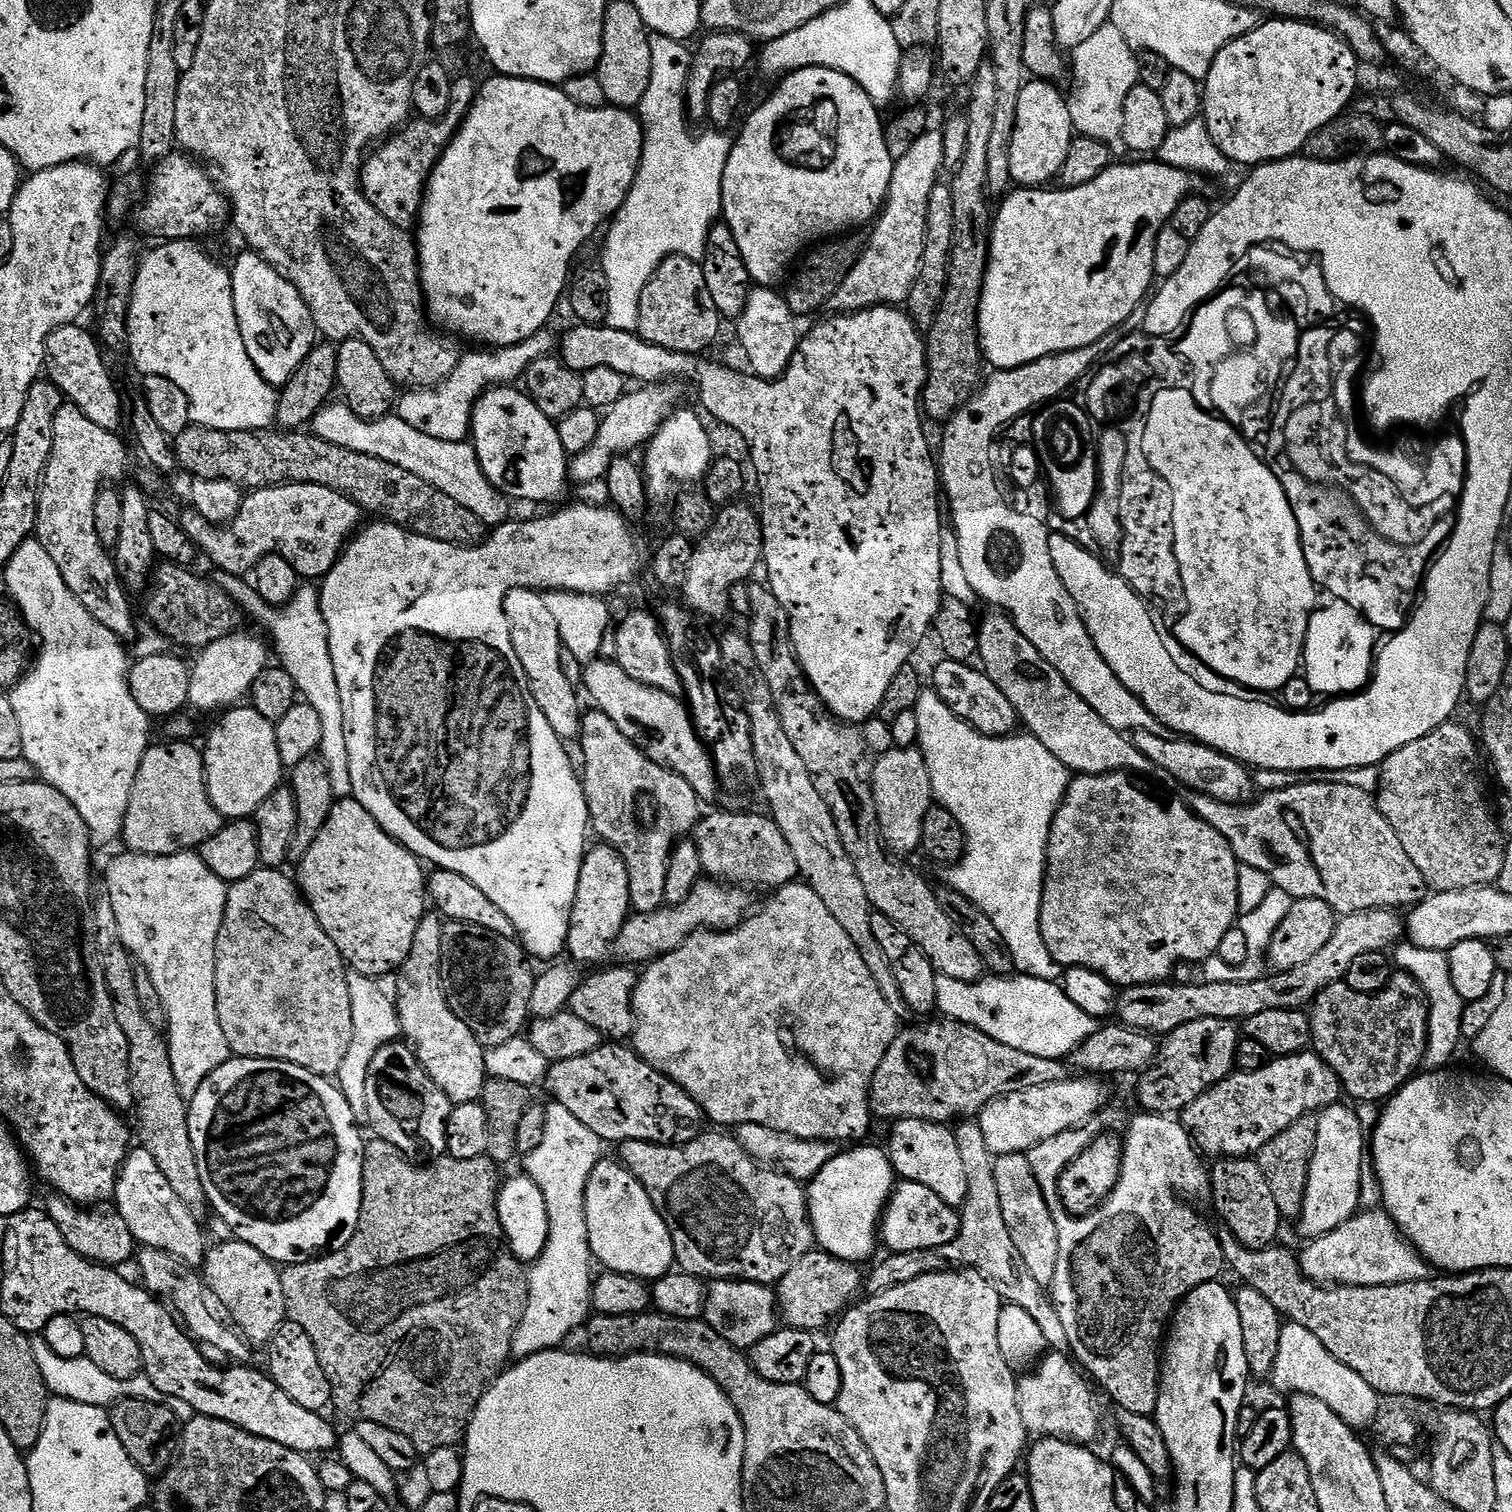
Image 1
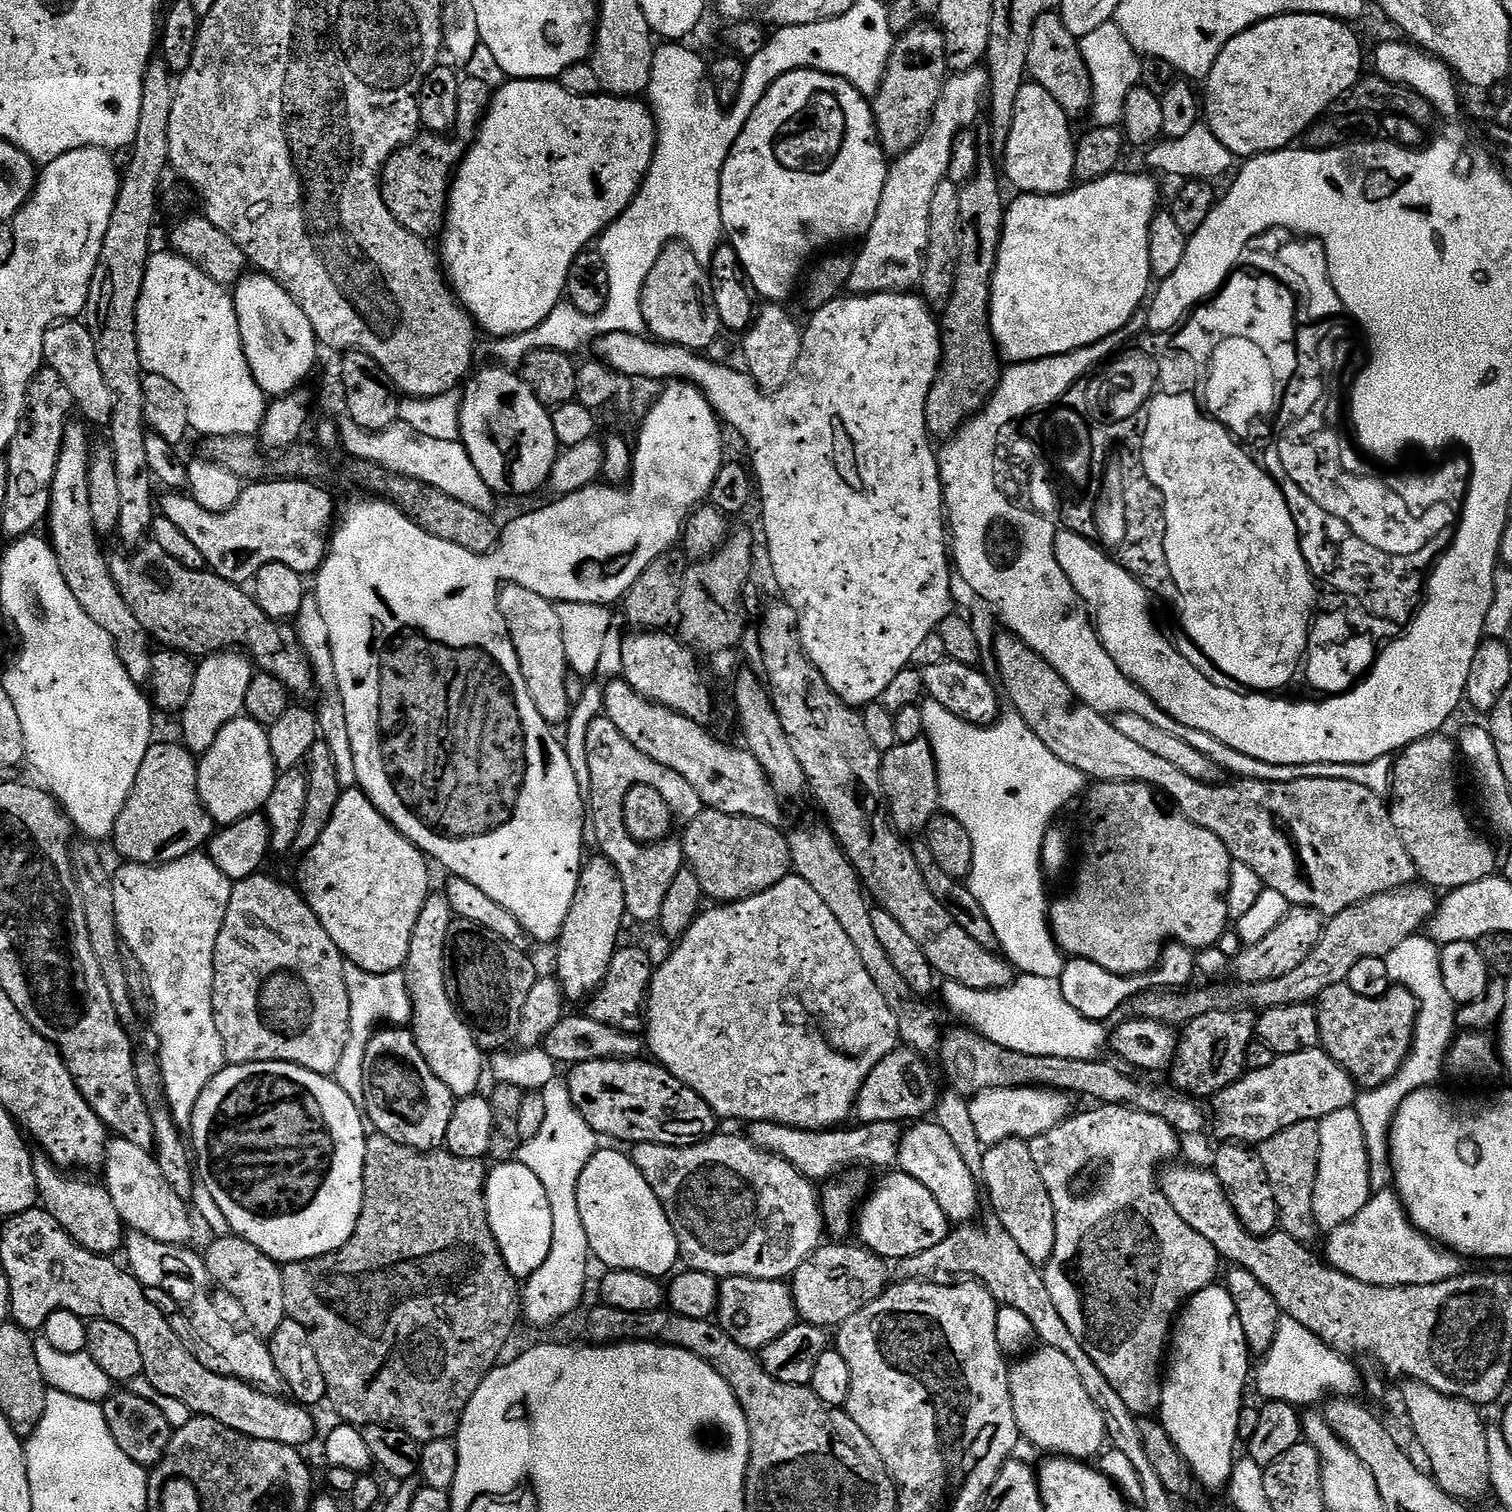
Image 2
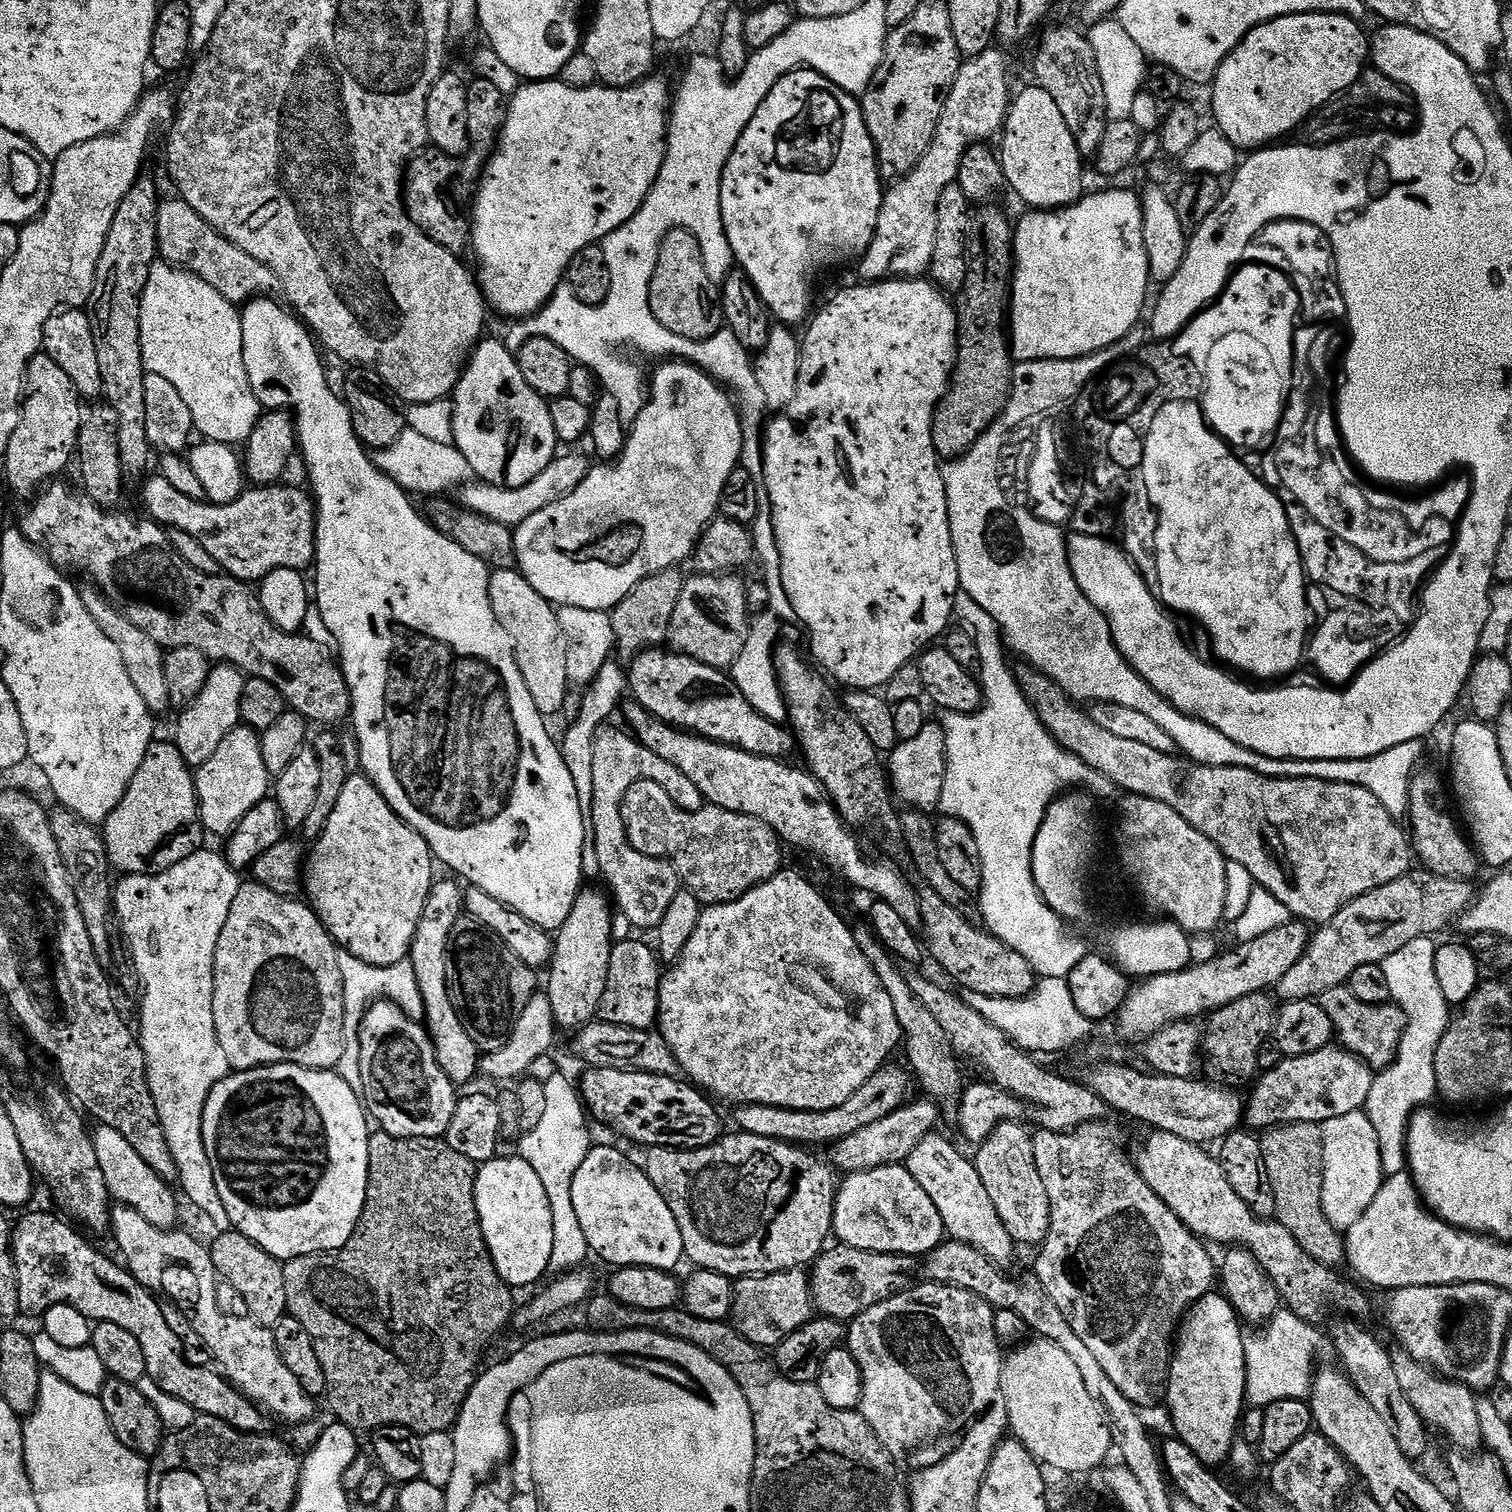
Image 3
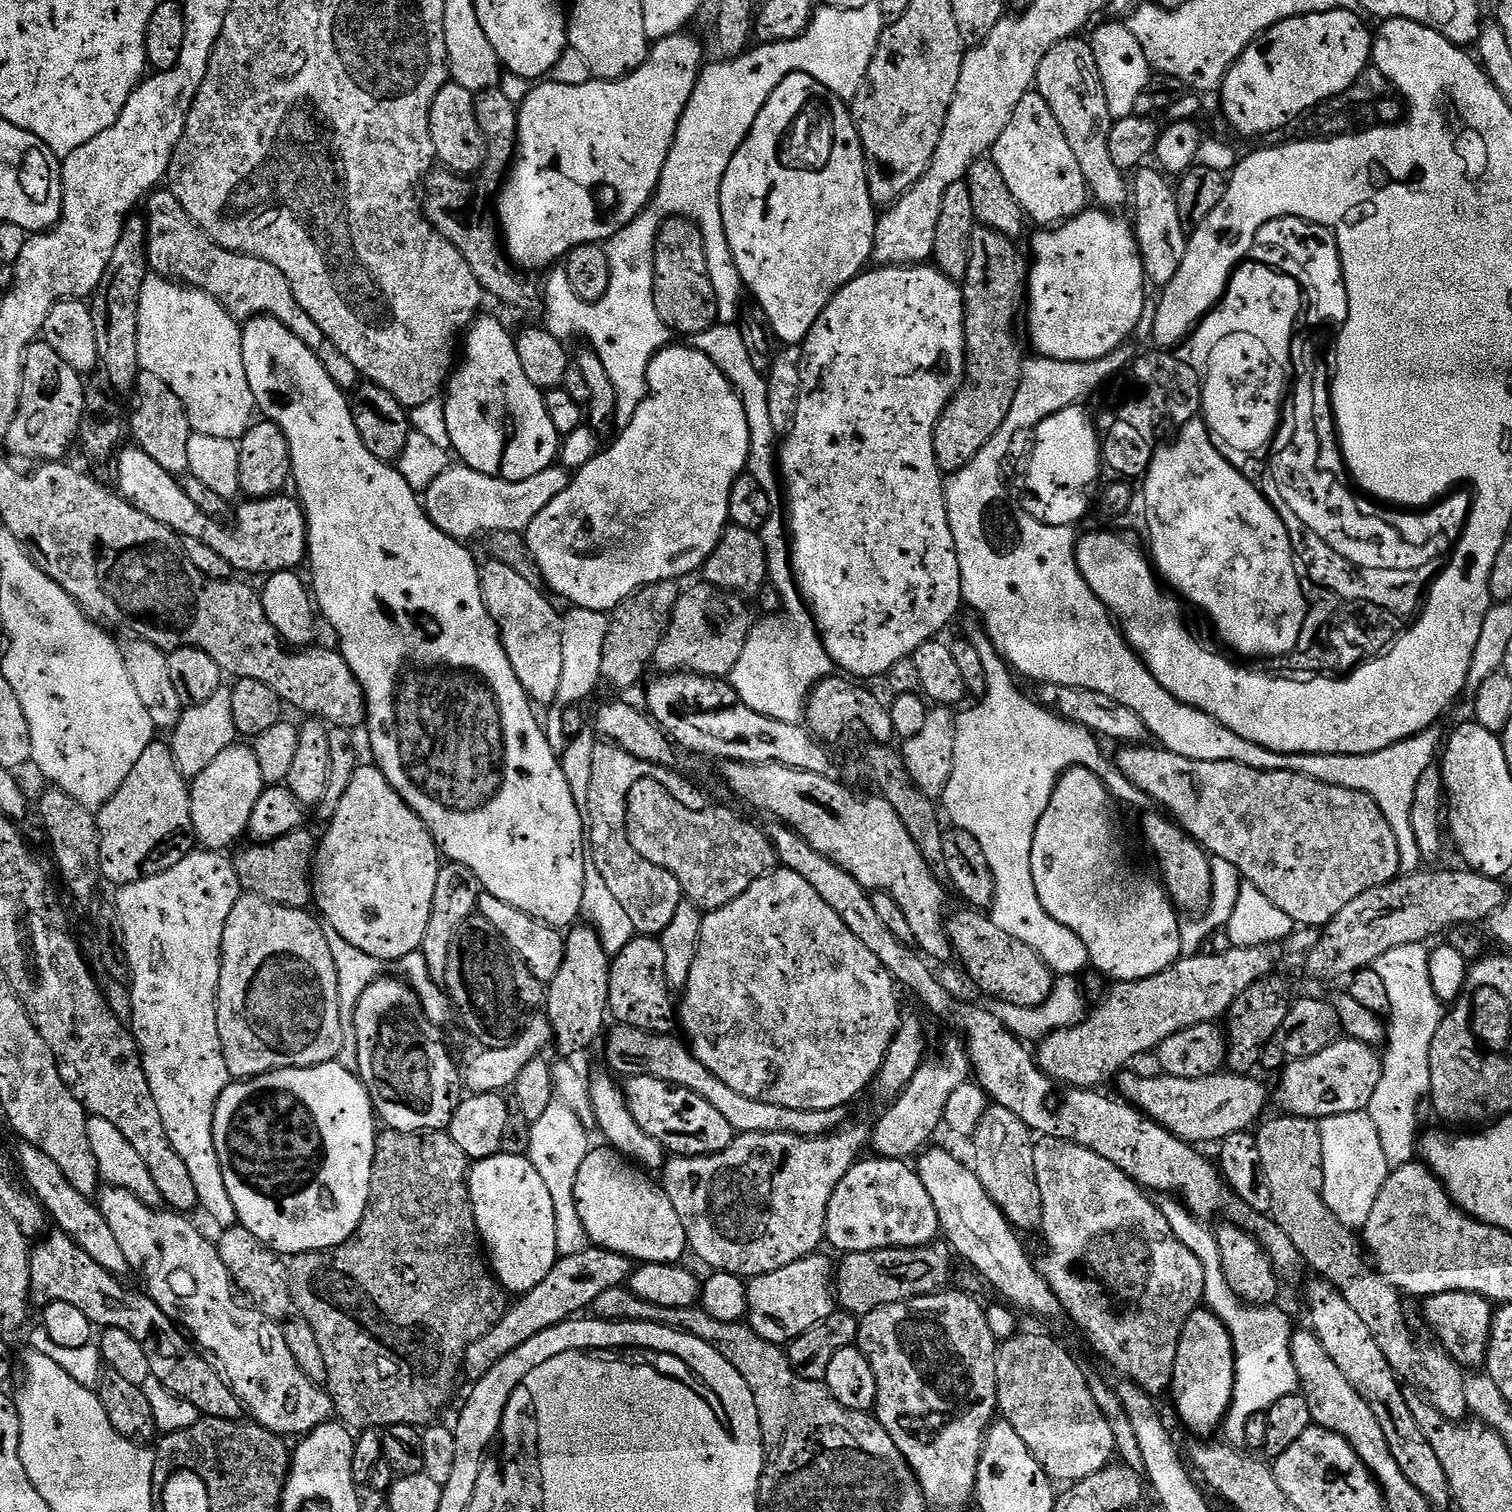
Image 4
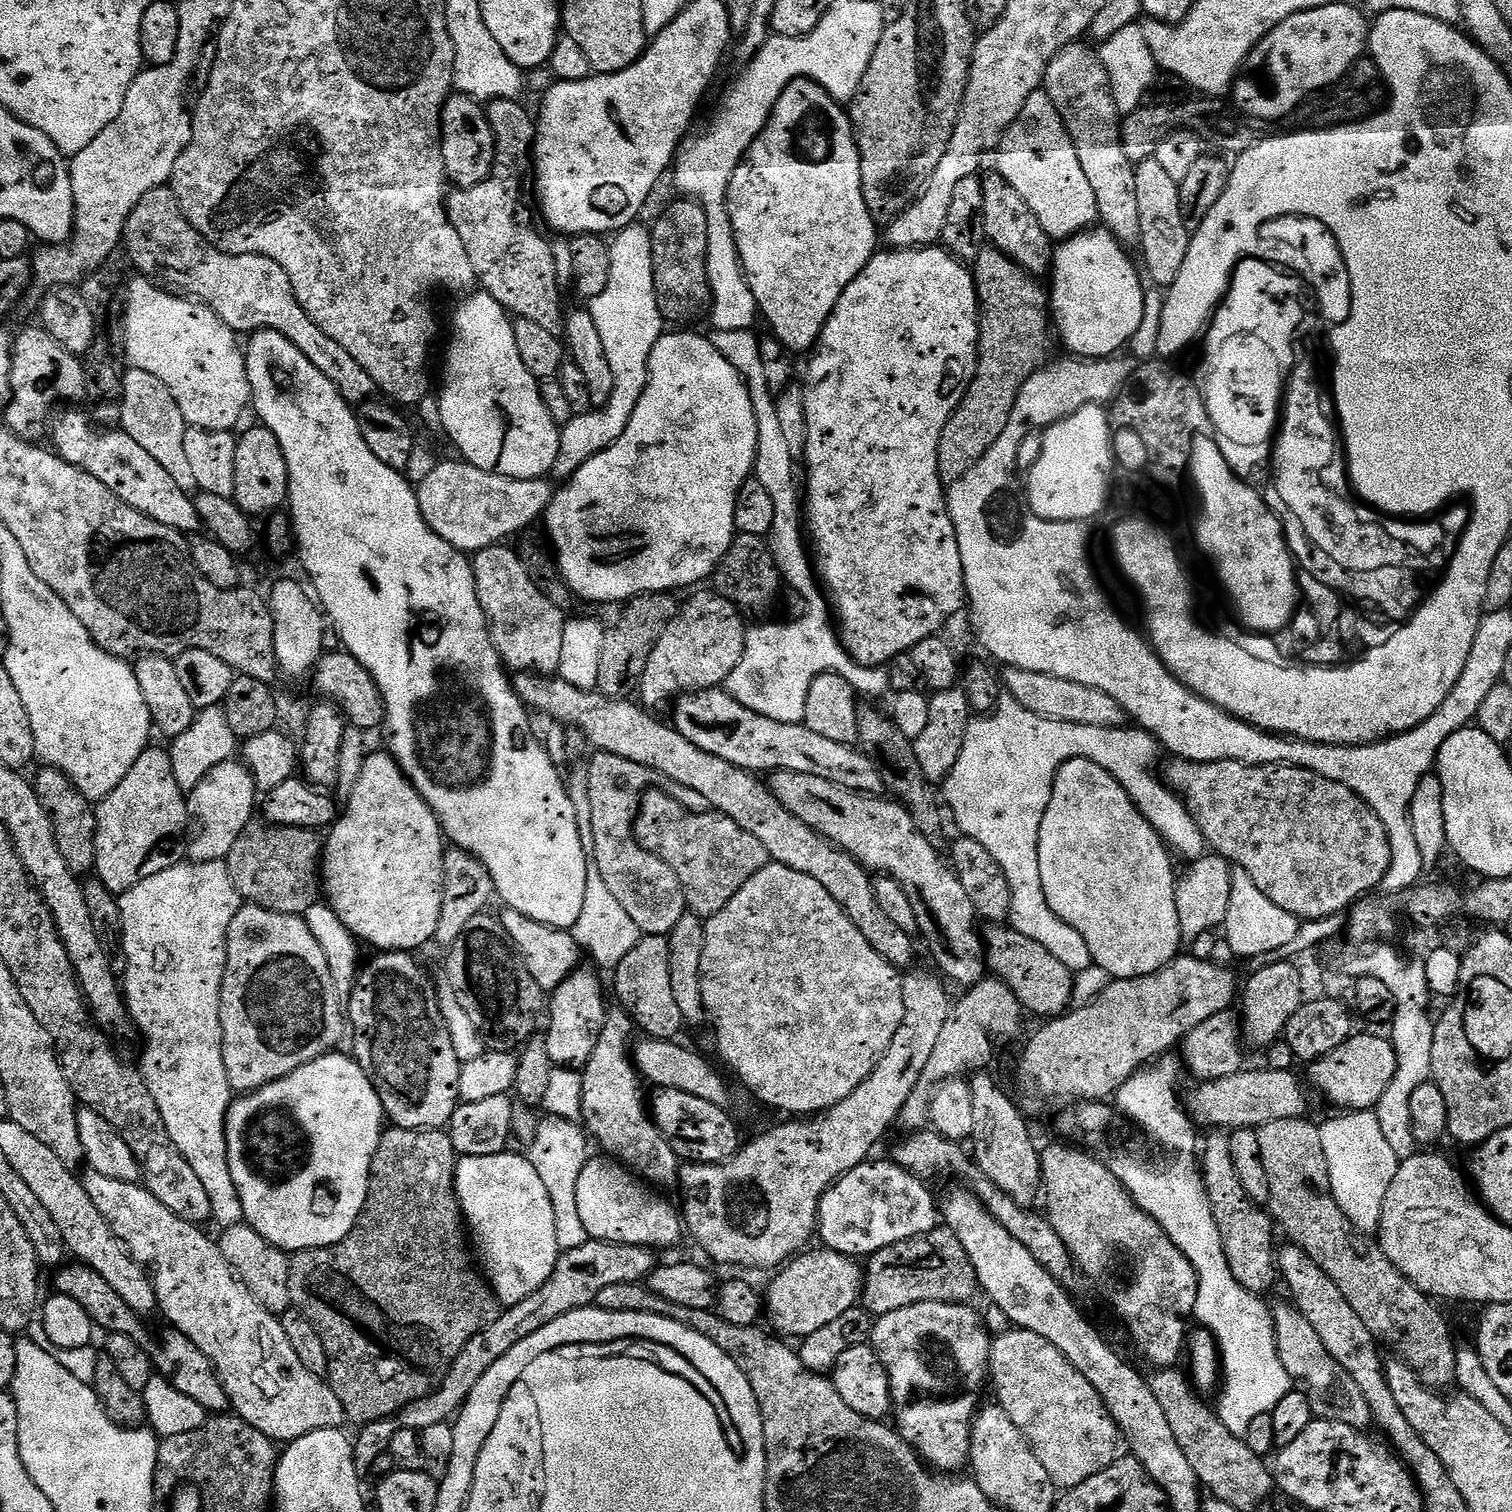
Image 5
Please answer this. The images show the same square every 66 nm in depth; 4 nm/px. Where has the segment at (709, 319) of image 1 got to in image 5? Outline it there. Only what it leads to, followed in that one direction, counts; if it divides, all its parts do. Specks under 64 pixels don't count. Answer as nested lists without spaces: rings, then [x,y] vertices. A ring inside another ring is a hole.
[[[676,198],[672,205],[656,220],[656,225],[651,225],[652,234],[652,265],[654,266],[654,294],[658,302],[660,317],[672,326],[696,326],[700,319],[707,317],[712,311],[712,287],[708,281],[708,223],[706,222],[706,210],[703,204],[696,203],[692,198]]]

